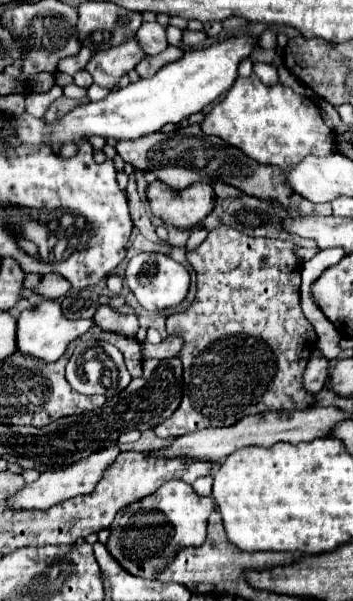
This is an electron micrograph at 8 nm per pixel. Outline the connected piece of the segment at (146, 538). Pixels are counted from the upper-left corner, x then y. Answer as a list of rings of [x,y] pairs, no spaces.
[[[169,481],[153,495],[125,507],[117,513],[111,535],[107,541],[109,553],[121,563],[123,569],[137,577],[155,579],[165,567],[165,561],[187,545],[201,545],[207,535],[207,519],[215,505],[211,497],[199,497],[191,485],[183,481]]]

